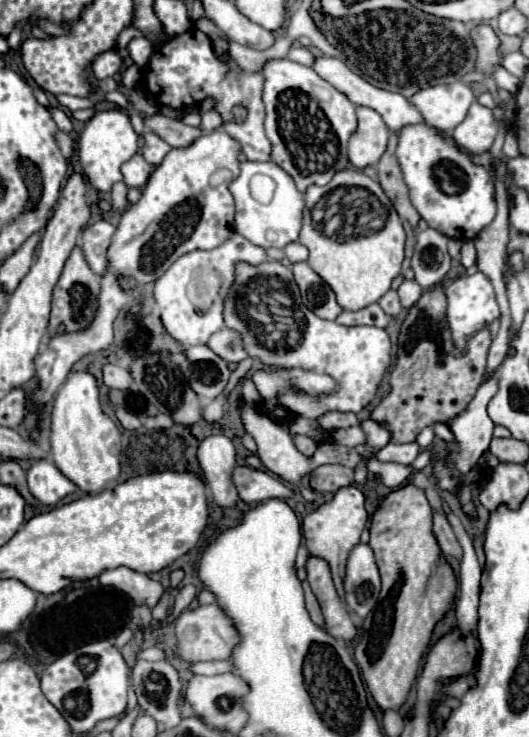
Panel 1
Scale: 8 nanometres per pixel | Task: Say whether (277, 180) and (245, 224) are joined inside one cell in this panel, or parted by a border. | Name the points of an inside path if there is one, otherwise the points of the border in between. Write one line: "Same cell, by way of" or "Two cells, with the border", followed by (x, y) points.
Same cell, by way of (283, 191), (262, 218)

